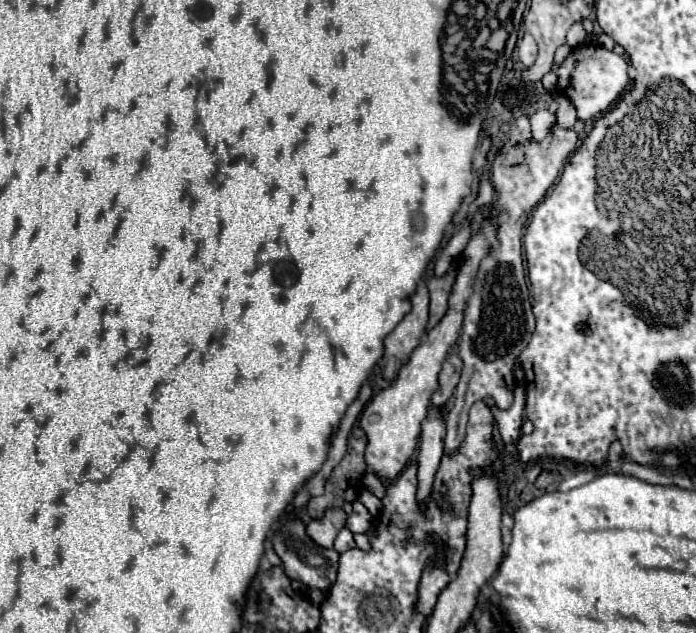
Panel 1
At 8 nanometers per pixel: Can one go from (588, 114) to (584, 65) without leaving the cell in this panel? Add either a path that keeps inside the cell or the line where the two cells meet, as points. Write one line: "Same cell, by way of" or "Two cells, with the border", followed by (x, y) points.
Same cell, by way of (579, 101)

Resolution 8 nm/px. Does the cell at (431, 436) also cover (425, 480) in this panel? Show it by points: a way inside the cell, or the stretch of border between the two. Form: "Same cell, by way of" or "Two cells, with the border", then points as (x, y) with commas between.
Same cell, by way of (432, 458)

